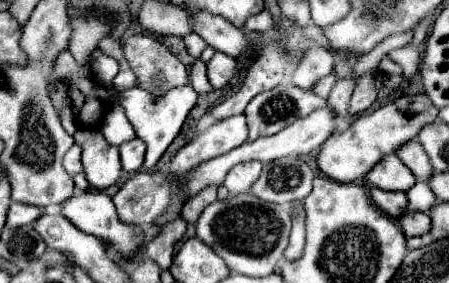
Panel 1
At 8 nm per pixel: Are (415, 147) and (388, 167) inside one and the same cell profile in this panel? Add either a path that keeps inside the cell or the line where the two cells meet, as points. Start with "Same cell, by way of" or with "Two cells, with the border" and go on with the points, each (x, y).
Two cells, with the border (396, 153), (396, 155), (399, 156), (399, 158), (407, 165), (407, 168), (409, 168), (409, 170), (411, 170), (411, 172), (417, 177), (418, 181)

